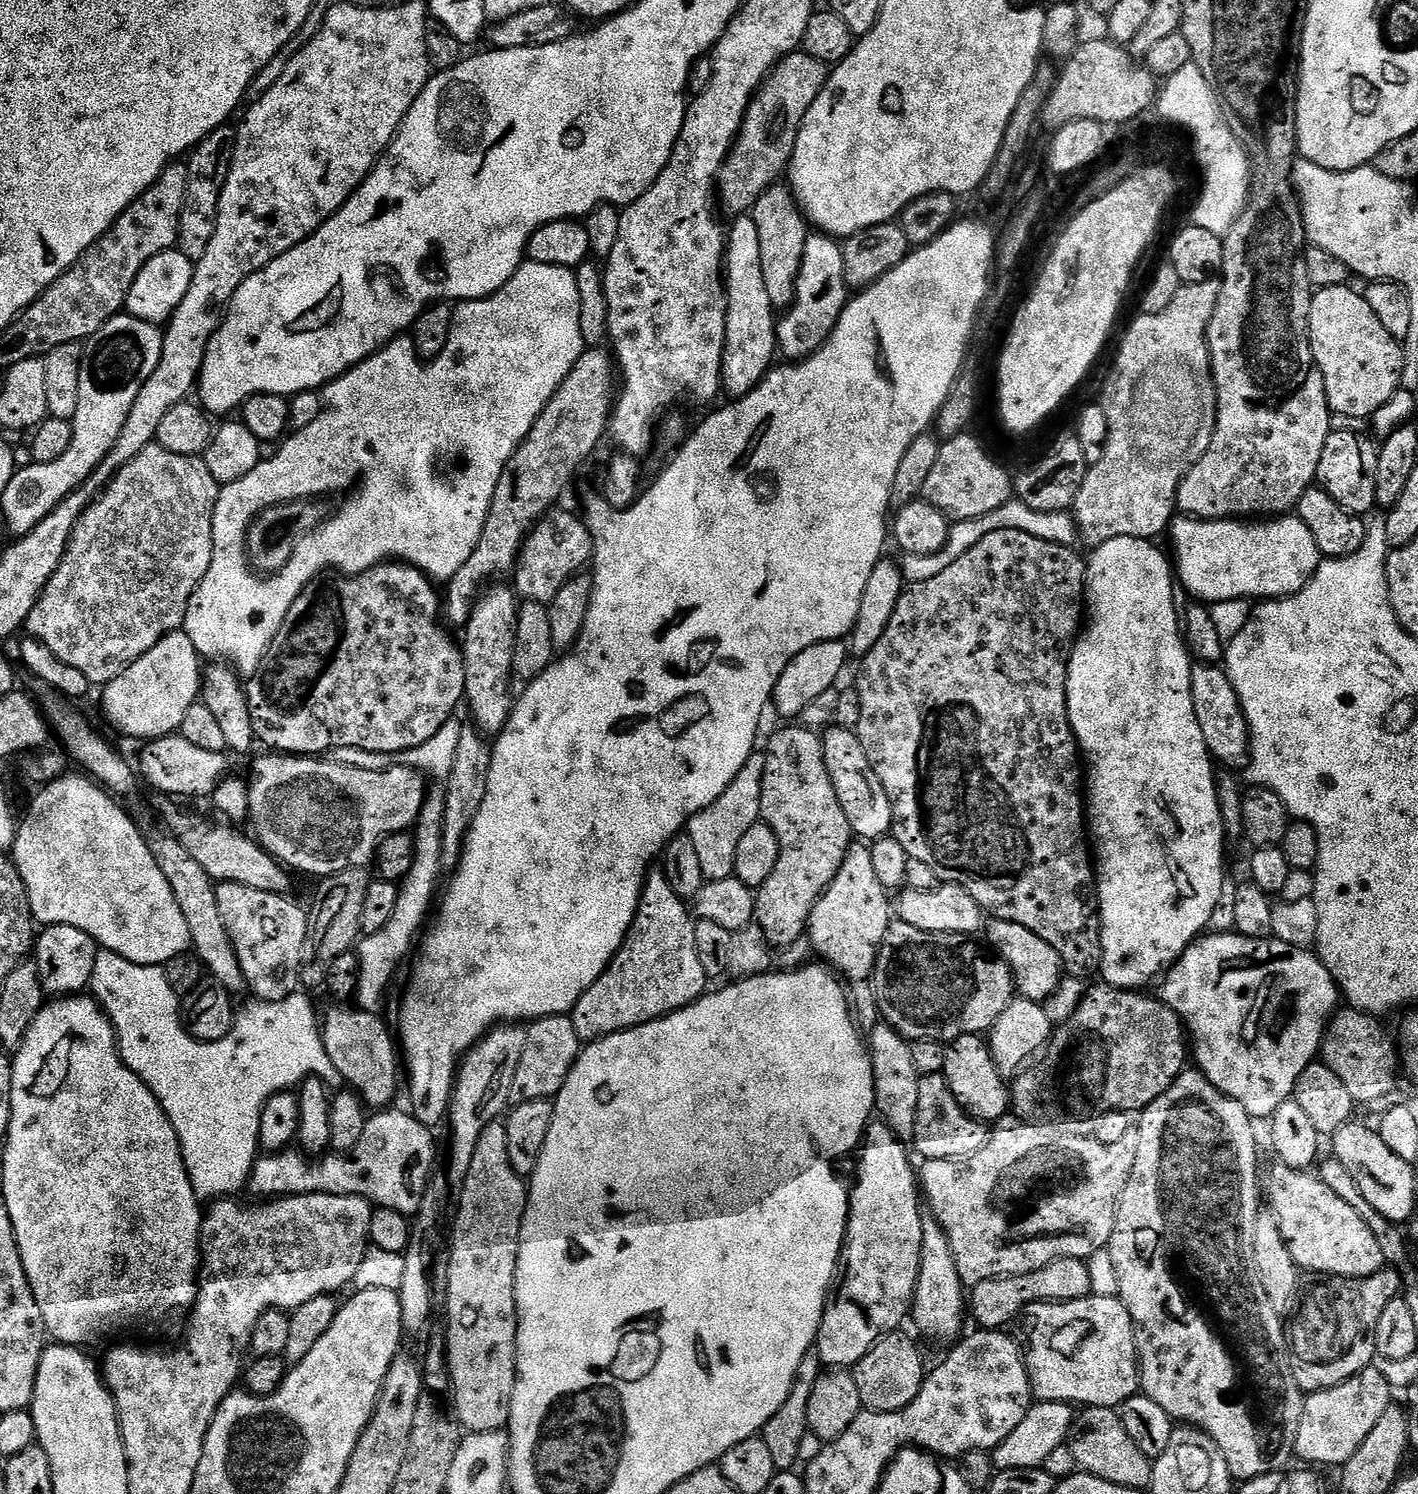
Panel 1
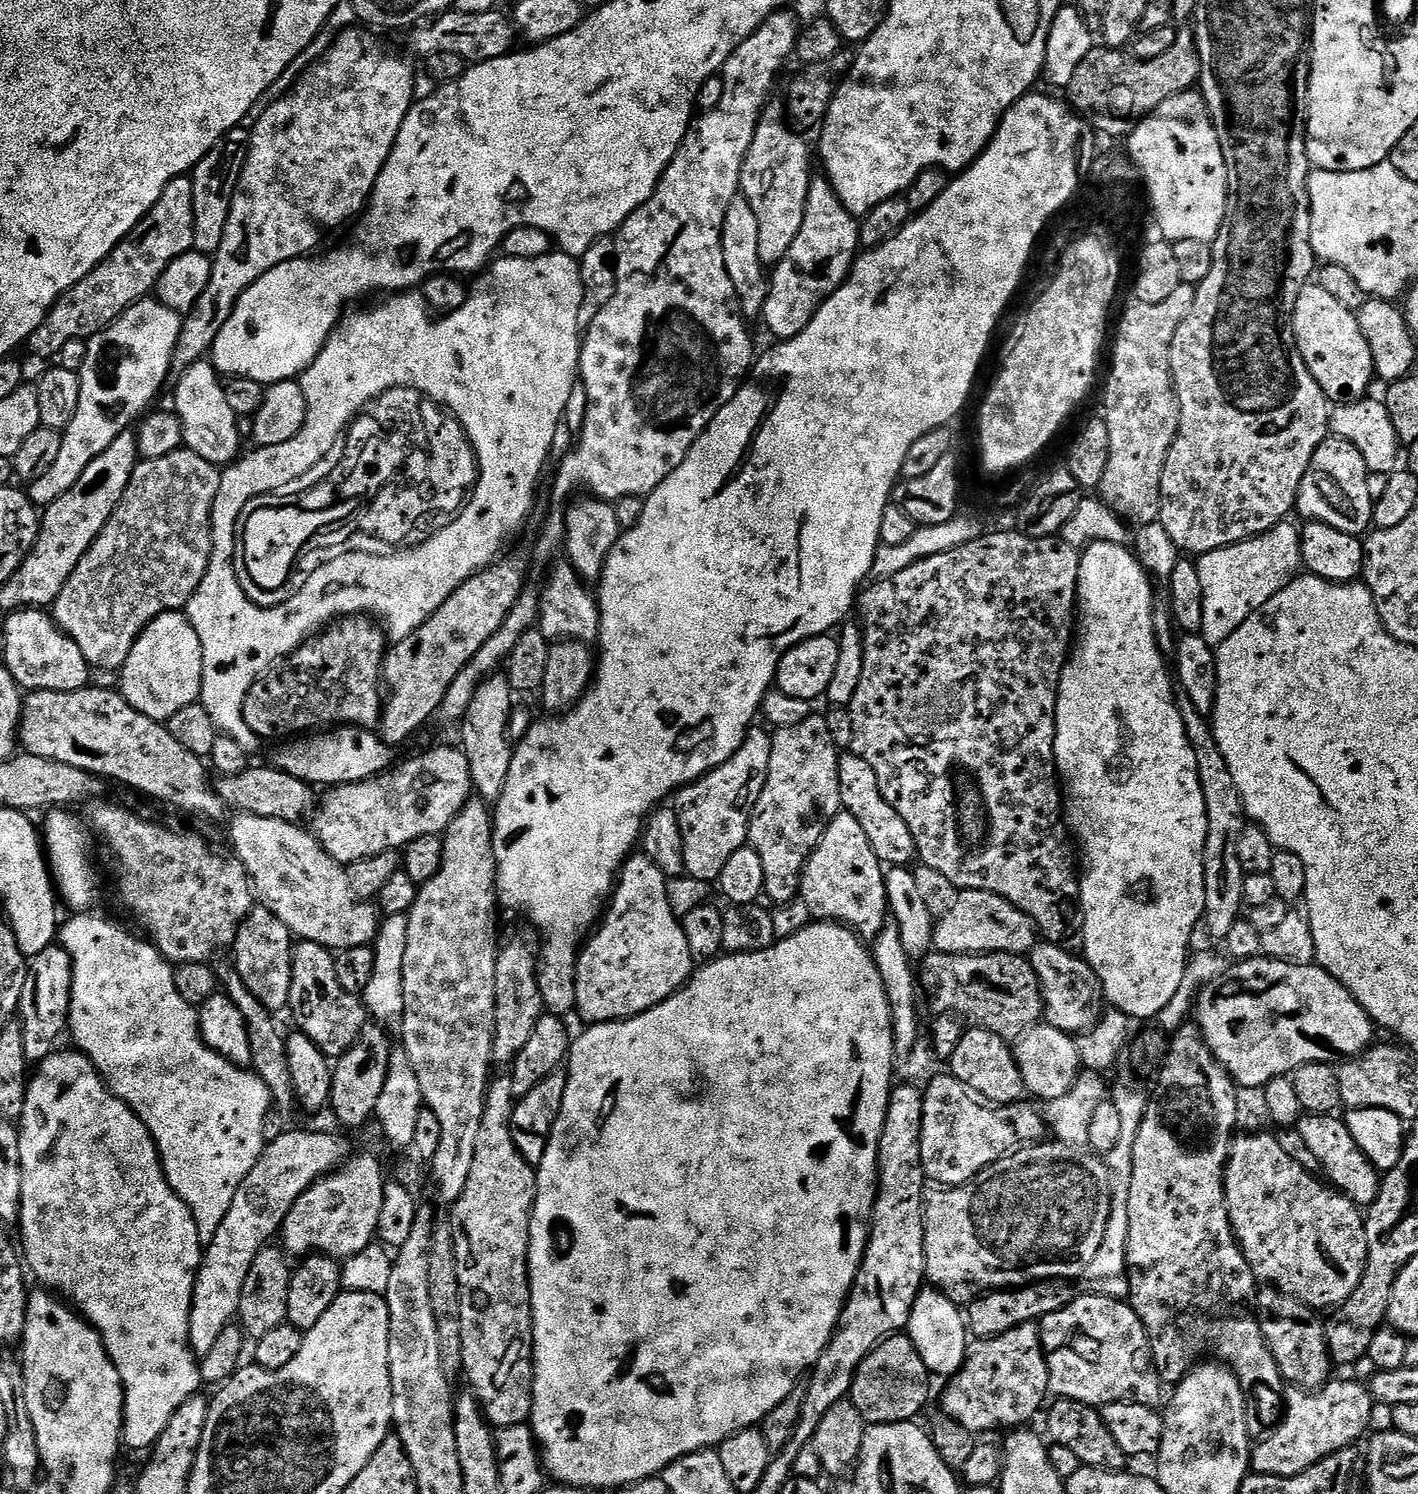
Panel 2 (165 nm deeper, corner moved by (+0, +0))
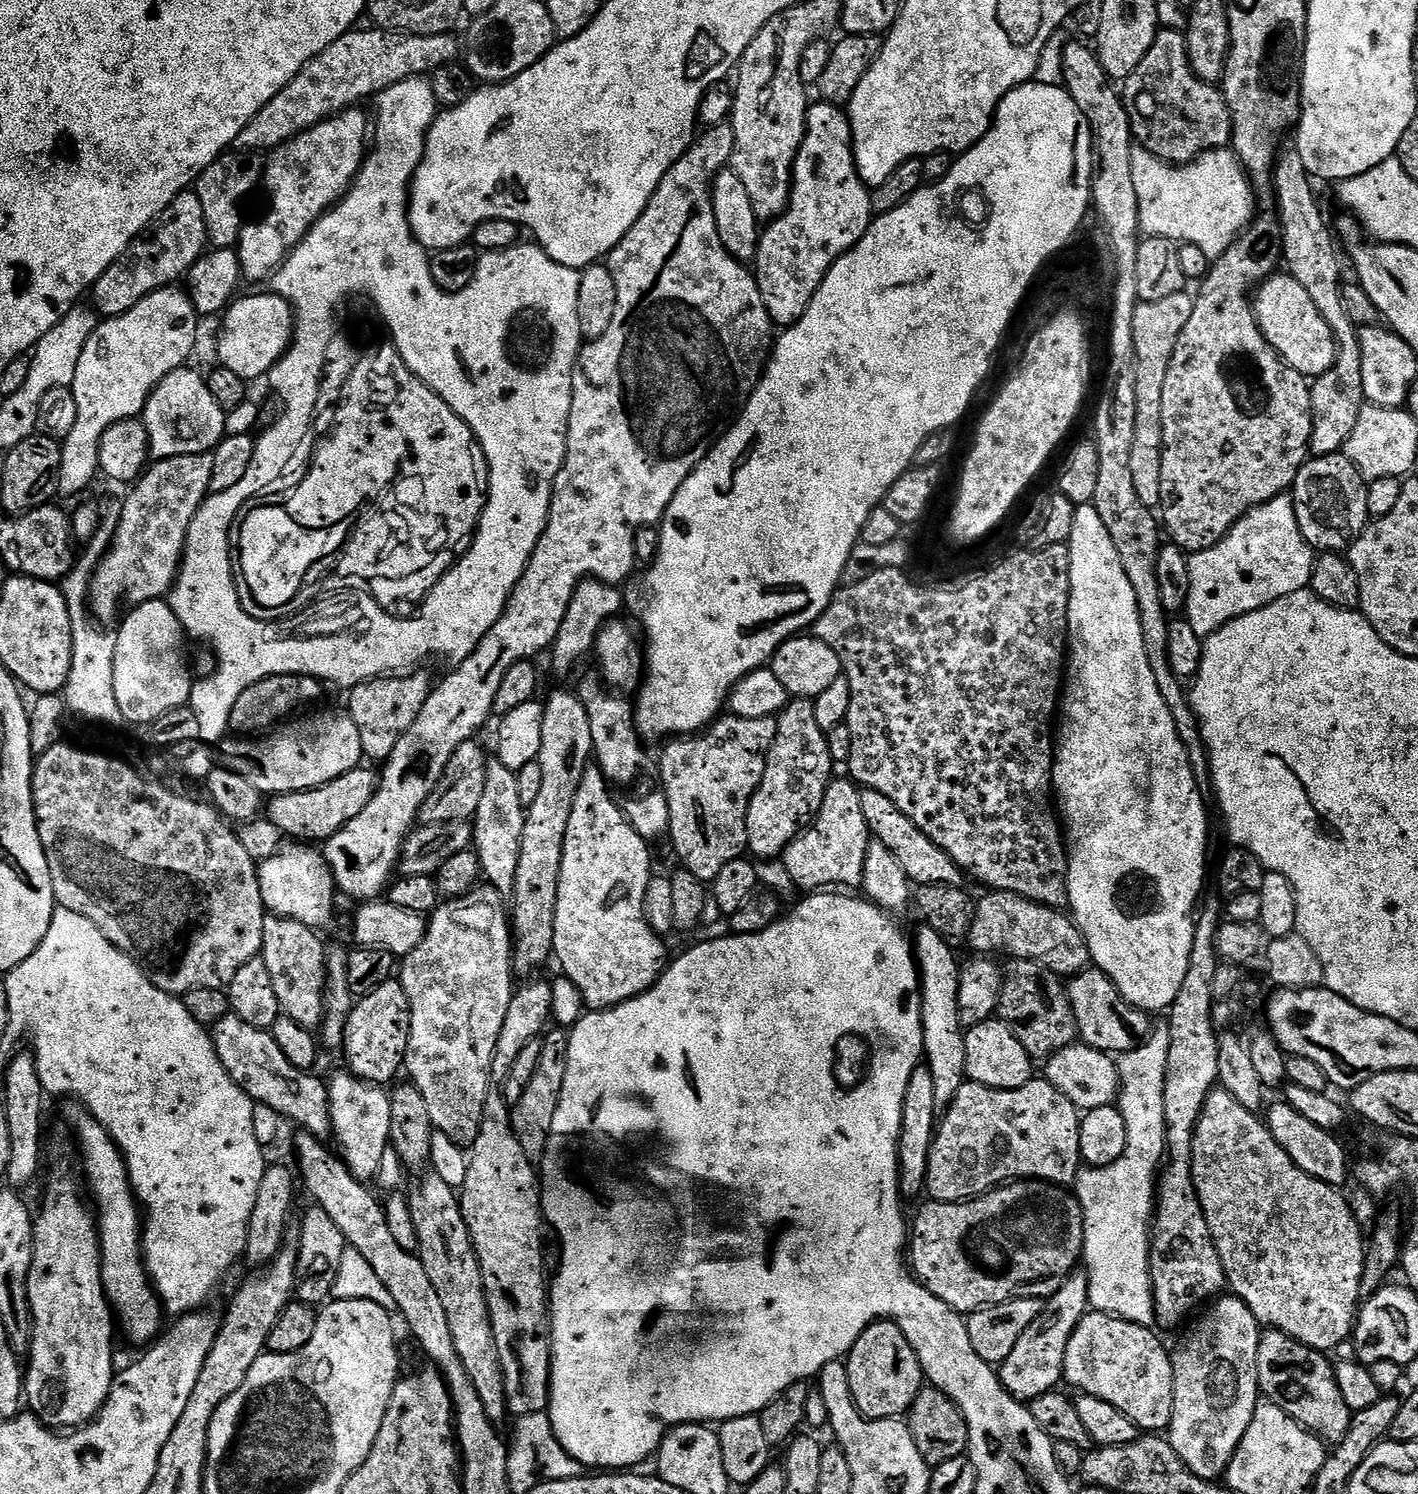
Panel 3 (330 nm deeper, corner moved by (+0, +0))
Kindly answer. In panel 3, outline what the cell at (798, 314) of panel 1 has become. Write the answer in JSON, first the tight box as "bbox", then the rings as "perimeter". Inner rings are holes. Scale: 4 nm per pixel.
{"bbox":[754,103,874,326],"perimeter":[[[819,103],[808,110],[806,130],[792,167],[788,209],[761,231],[754,261],[762,302],[766,302],[776,326],[796,324],[806,314],[806,306],[818,294],[818,286],[834,262],[864,237],[874,219],[872,194],[858,174],[852,153],[848,113],[841,105]]]}

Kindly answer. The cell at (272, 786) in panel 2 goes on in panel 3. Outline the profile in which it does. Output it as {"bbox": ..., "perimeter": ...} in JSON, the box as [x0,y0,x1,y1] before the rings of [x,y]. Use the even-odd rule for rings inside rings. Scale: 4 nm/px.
{"bbox":[266,766,377,842],"perimeter":[[[361,766],[326,782],[321,788],[307,788],[301,792],[282,792],[273,795],[266,804],[266,819],[274,822],[280,832],[296,842],[323,842],[330,839],[346,822],[350,822],[374,798],[377,773]]]}

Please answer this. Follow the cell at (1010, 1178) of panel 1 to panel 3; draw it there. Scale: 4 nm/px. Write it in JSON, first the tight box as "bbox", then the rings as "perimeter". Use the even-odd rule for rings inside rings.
{"bbox":[910,1180,1084,1314],"perimeter":[[[1014,1180],[1006,1184],[999,1185],[991,1192],[983,1192],[973,1200],[961,1200],[958,1204],[947,1204],[932,1200],[920,1208],[920,1213],[916,1216],[916,1221],[910,1224],[910,1268],[917,1280],[930,1290],[946,1306],[950,1306],[955,1312],[961,1314],[971,1314],[977,1312],[979,1308],[985,1308],[991,1304],[1001,1304],[1014,1298],[1026,1298],[1034,1296],[1037,1298],[1047,1298],[1052,1295],[1064,1284],[1064,1281],[1077,1271],[1084,1255],[1084,1211],[1079,1199],[1072,1196],[1067,1187],[1050,1184],[1046,1180]]]}

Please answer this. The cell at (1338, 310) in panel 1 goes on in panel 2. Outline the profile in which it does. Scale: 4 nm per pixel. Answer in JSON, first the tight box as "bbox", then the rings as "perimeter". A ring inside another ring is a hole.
{"bbox":[1292,282,1376,402],"perimeter":[[[1310,282],[1302,294],[1298,294],[1292,315],[1292,329],[1298,350],[1310,374],[1314,374],[1314,382],[1322,386],[1329,401],[1348,402],[1369,395],[1368,387],[1374,381],[1376,367],[1370,354],[1370,342],[1366,342],[1366,334],[1362,334],[1362,326],[1358,326],[1356,313],[1346,310],[1342,302],[1326,294],[1320,284]]]}

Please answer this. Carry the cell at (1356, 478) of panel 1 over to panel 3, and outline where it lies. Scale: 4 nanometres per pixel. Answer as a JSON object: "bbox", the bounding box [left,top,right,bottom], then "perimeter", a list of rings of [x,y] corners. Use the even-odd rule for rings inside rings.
{"bbox":[1290,454,1370,553],"perimeter":[[[1344,454],[1308,459],[1296,475],[1290,495],[1296,504],[1302,538],[1306,538],[1313,550],[1343,553],[1370,523],[1366,506],[1368,484],[1356,469],[1356,464]]]}

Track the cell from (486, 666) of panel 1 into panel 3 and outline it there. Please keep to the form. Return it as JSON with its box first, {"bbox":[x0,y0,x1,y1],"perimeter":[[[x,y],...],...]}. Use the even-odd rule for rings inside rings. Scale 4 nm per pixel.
{"bbox":[472,758,526,894],"perimeter":[[[497,758],[489,759],[486,766],[486,786],[482,789],[482,799],[472,825],[472,848],[480,860],[480,871],[487,883],[502,894],[511,894],[514,890],[514,878],[518,878],[518,858],[522,858],[522,830],[526,827],[526,801],[522,798],[520,777],[517,772],[504,766]]]}

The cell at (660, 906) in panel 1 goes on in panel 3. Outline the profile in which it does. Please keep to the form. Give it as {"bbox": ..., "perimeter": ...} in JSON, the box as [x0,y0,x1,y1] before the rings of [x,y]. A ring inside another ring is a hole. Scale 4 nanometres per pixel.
{"bbox":[552,766,670,1009],"perimeter":[[[590,766],[582,778],[582,786],[574,798],[574,810],[570,810],[570,822],[566,825],[552,947],[554,960],[564,971],[561,973],[578,986],[585,1009],[613,1008],[650,990],[670,963],[665,937],[650,926],[644,909],[646,886],[650,886],[654,875],[652,852],[648,848],[651,848],[649,841],[643,840],[625,818],[604,773],[599,767]]]}

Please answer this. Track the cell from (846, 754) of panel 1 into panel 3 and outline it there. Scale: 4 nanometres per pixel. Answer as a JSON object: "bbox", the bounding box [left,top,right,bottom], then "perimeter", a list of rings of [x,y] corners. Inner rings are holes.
{"bbox":[860,788,965,886],"perimeter":[[[864,788],[860,797],[862,798],[862,814],[866,818],[869,833],[893,851],[894,858],[898,858],[898,863],[902,865],[902,870],[906,870],[913,885],[955,884],[960,886],[965,883],[965,873],[956,864],[954,858],[935,845],[886,794]]]}

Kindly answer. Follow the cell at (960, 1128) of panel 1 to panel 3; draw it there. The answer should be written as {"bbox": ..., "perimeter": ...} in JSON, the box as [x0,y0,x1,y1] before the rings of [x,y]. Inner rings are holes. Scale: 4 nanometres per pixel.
{"bbox":[927,1078,1082,1204],"perimeter":[[[1033,1078],[1030,1082],[1026,1082],[1026,1086],[1022,1086],[1018,1090],[998,1090],[971,1082],[958,1086],[958,1094],[954,1094],[954,1102],[950,1102],[950,1106],[939,1117],[936,1125],[936,1137],[932,1143],[930,1162],[928,1163],[927,1195],[930,1194],[929,1197],[938,1202],[958,1204],[961,1200],[973,1200],[974,1197],[980,1196],[983,1192],[991,1192],[993,1188],[1014,1180],[1046,1180],[1050,1184],[1061,1186],[1075,1185],[1082,1167],[1080,1158],[1081,1115],[1080,1109],[1074,1106],[1074,1102],[1070,1102],[1070,1098],[1066,1098],[1066,1094],[1062,1094],[1062,1090],[1055,1088],[1046,1078]]]}

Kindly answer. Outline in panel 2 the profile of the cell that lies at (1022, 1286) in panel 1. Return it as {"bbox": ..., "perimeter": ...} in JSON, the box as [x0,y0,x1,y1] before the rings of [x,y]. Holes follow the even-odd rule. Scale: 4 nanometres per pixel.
{"bbox":[966,1280,1077,1340],"perimeter":[[[1040,1280],[1037,1284],[1025,1284],[1023,1288],[1007,1290],[993,1290],[976,1297],[966,1308],[966,1323],[968,1331],[973,1337],[989,1340],[992,1336],[1006,1334],[1006,1330],[1014,1330],[1023,1324],[1039,1322],[1045,1316],[1054,1314],[1077,1298],[1077,1289],[1074,1290],[1070,1280]]]}

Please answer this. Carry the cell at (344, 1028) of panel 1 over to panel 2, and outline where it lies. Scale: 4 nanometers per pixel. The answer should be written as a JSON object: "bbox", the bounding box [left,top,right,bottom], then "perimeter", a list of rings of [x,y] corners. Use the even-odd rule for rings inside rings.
{"bbox":[287,940,369,1058],"perimeter":[[[300,940],[292,949],[292,977],[290,978],[290,998],[287,1011],[292,1012],[295,1027],[322,1054],[335,1058],[344,1053],[362,1034],[364,1025],[369,1023],[368,1009],[363,999],[346,994],[338,982],[338,973],[334,971],[334,955],[329,949],[323,948],[309,940]]]}

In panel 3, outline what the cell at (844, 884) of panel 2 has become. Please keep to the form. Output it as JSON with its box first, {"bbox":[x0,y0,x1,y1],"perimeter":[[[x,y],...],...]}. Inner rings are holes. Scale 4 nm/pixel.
{"bbox":[783,779,870,890],"perimeter":[[[833,779],[816,819],[784,851],[783,862],[797,889],[832,890],[839,886],[844,890],[856,890],[861,887],[870,833],[862,814],[860,794],[861,789],[853,779]]]}

